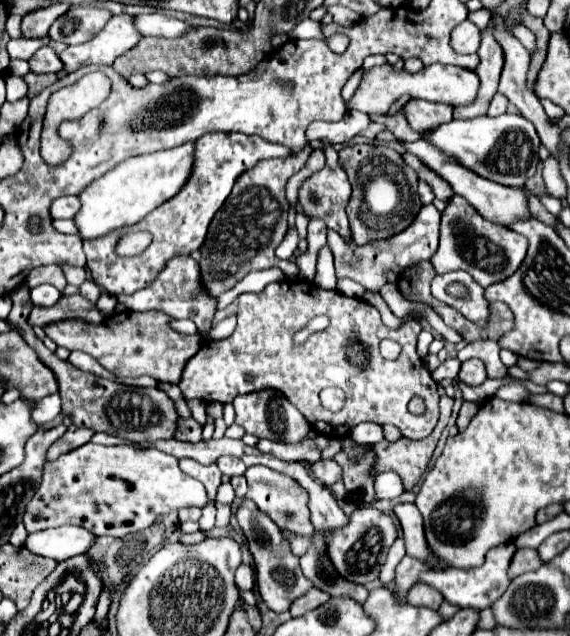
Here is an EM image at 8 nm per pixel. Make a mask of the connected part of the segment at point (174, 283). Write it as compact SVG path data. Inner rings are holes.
M175 256L173 260L169 260L169 266L163 268L161 276L149 288L135 292L133 296L117 296L117 300L123 302L129 310L135 310L135 312L159 310L159 312L165 312L171 318L189 318L203 332L207 332L211 328L213 316L217 312L217 298L213 294L209 294L209 290L201 282L199 264L193 258L187 258L187 256Z

